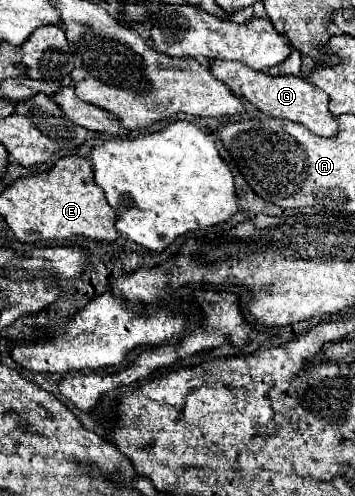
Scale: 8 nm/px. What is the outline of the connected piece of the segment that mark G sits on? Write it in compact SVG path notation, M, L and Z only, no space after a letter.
M213 60L211 62L211 74L215 74L219 80L223 80L235 96L251 102L261 112L275 116L275 118L287 118L291 122L303 124L307 130L311 130L317 136L335 136L337 132L337 120L331 118L327 110L327 94L311 84L307 84L301 76L269 76L265 72L255 72L239 62L227 62L227 60Z

